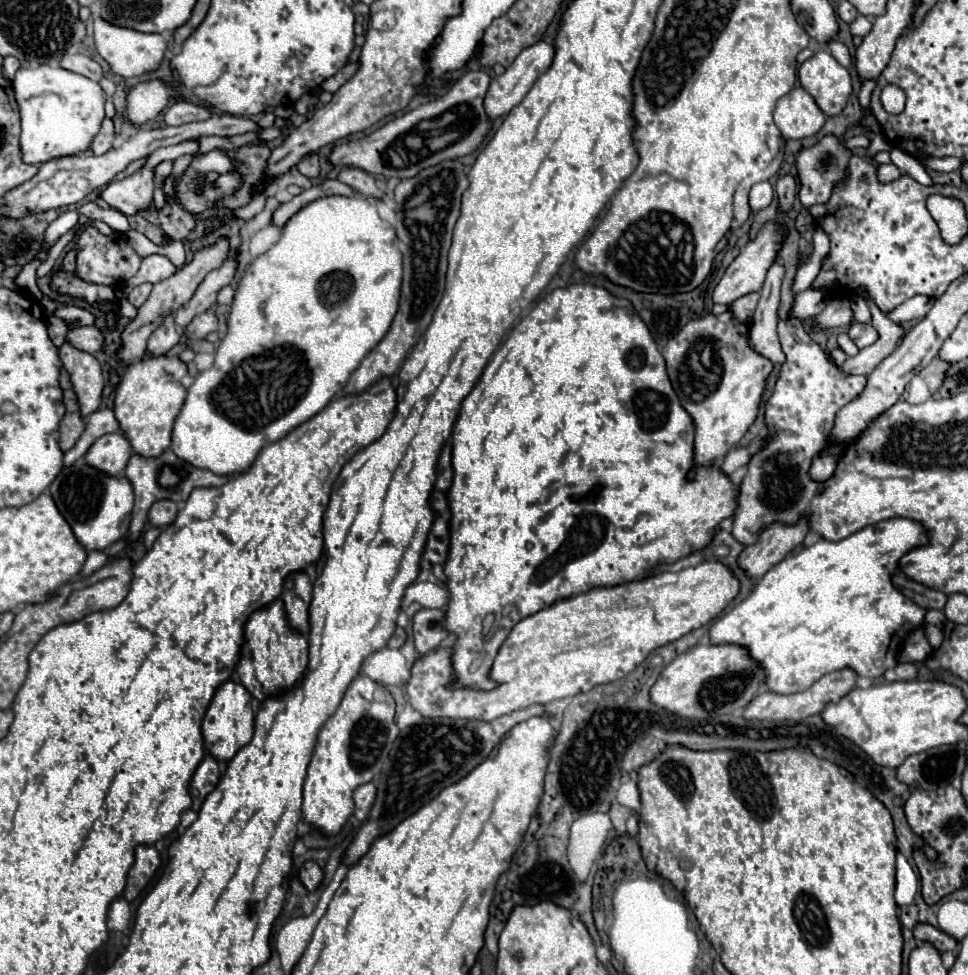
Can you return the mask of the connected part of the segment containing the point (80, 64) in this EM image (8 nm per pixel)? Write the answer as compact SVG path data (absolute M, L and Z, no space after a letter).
M66 54L66 56L62 56L60 66L70 70L70 72L82 74L90 80L100 80L102 78L102 68L92 58L84 56L84 54Z

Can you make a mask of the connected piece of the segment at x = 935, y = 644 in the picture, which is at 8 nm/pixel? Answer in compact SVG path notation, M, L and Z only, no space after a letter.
M926 624L926 636L928 636L930 646L932 646L934 650L938 650L940 644L942 644L942 632L940 632L940 628L936 628L936 626L932 626L932 624Z

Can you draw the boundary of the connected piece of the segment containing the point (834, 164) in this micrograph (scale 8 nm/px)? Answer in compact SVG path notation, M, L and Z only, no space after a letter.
M824 136L818 144L798 152L796 156L796 166L798 166L798 180L800 180L800 192L798 198L800 202L810 208L816 204L826 204L832 196L834 184L838 180L842 180L846 176L848 170L848 160L852 156L852 150L846 150L840 140L836 140L834 136Z

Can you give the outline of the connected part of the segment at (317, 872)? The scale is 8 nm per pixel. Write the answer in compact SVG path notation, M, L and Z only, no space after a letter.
M312 860L304 862L300 868L300 882L306 886L308 892L314 892L322 882L322 868Z

